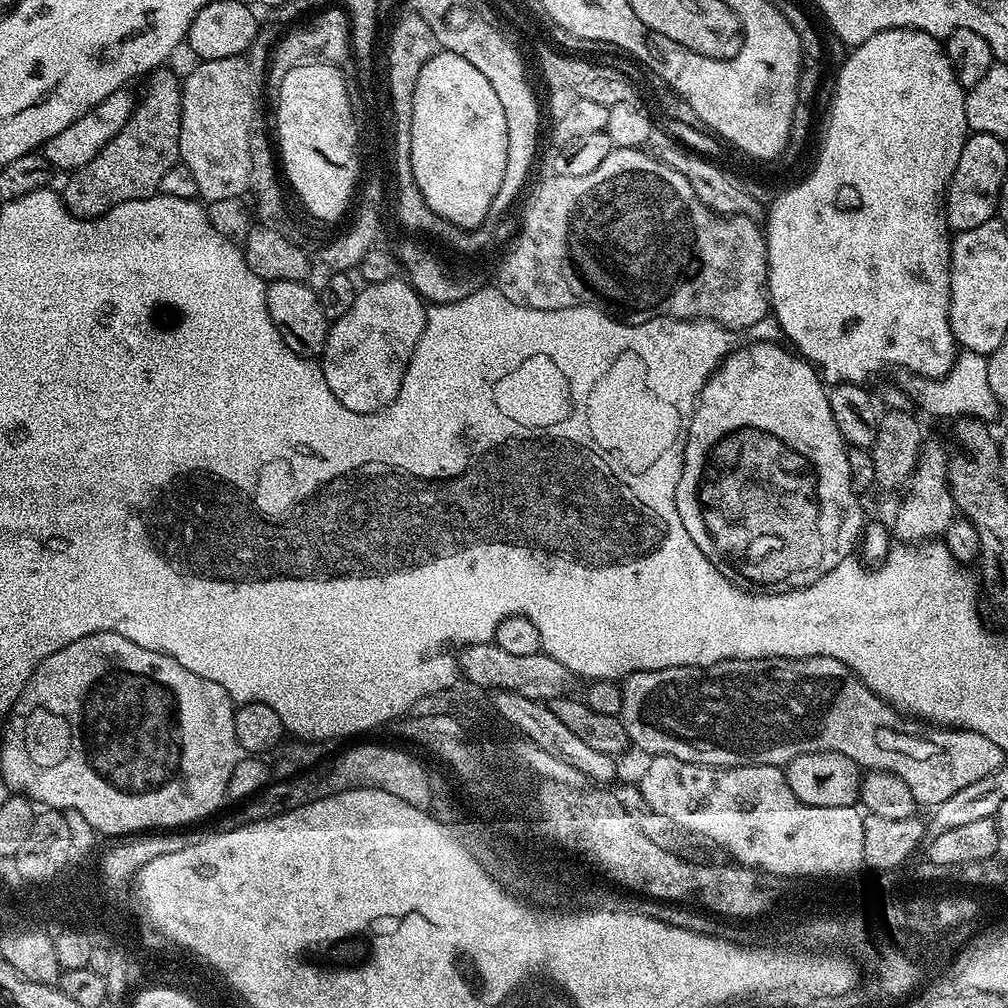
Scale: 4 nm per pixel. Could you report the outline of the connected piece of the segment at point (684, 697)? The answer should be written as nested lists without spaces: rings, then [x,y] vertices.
[[[781,656],[765,660],[719,660],[717,664],[712,664],[708,668],[663,668],[653,672],[632,672],[622,680],[622,710],[619,717],[626,726],[631,747],[633,749],[641,748],[642,751],[648,752],[649,757],[673,756],[682,762],[706,764],[709,768],[741,768],[743,764],[786,766],[791,760],[802,754],[837,752],[850,758],[855,764],[859,764],[861,769],[889,772],[902,778],[902,782],[906,782],[906,786],[910,786],[910,794],[914,794],[917,805],[920,806],[924,806],[924,804],[935,806],[946,802],[946,798],[950,798],[958,790],[970,786],[970,782],[978,782],[978,778],[986,778],[986,774],[998,770],[1006,762],[1006,753],[998,746],[994,746],[994,742],[990,742],[990,738],[986,738],[982,734],[967,732],[961,728],[946,728],[909,718],[907,715],[901,714],[897,708],[893,708],[887,700],[874,694],[874,690],[870,690],[870,686],[866,686],[866,682],[862,682],[862,678],[855,676],[845,664],[825,656],[811,656],[801,660],[791,660]]]

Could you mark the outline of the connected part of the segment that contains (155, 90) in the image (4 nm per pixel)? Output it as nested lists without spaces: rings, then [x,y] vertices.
[[[161,66],[147,77],[144,97],[136,104],[136,109],[128,116],[128,121],[120,124],[118,134],[102,146],[102,150],[86,166],[77,168],[67,177],[68,185],[62,188],[62,199],[73,216],[91,218],[105,216],[114,206],[122,202],[145,200],[160,192],[160,183],[166,170],[177,164],[180,158],[180,119],[182,118],[182,80],[178,75]]]

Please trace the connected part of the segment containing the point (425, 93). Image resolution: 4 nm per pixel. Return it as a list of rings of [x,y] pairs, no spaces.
[[[437,51],[436,55],[422,66],[422,74],[418,74],[418,86],[414,86],[414,106],[412,107],[412,125],[410,126],[410,162],[413,164],[414,182],[426,202],[430,206],[433,216],[441,216],[453,229],[476,230],[481,227],[483,220],[489,219],[493,211],[492,203],[502,185],[502,178],[506,172],[506,114],[502,114],[502,105],[498,102],[498,94],[494,94],[494,86],[486,82],[475,66],[470,66],[466,58],[458,58],[453,52]]]

